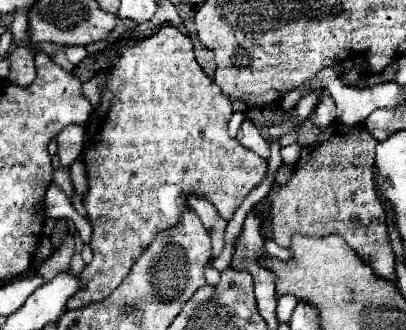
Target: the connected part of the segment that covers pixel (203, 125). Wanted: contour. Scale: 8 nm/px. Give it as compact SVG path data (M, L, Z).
M163 25L143 39L127 37L119 47L113 65L103 73L105 85L101 87L101 101L87 121L81 153L89 183L83 203L87 219L93 225L93 261L81 271L79 291L67 301L67 311L105 299L123 281L153 237L181 221L189 195L195 193L195 197L207 199L217 213L229 221L249 191L257 187L267 173L267 161L263 161L263 157L251 153L239 145L237 139L229 137L227 123L233 113L231 99L227 99L217 89L215 81L203 73L195 61L191 39L177 27Z

